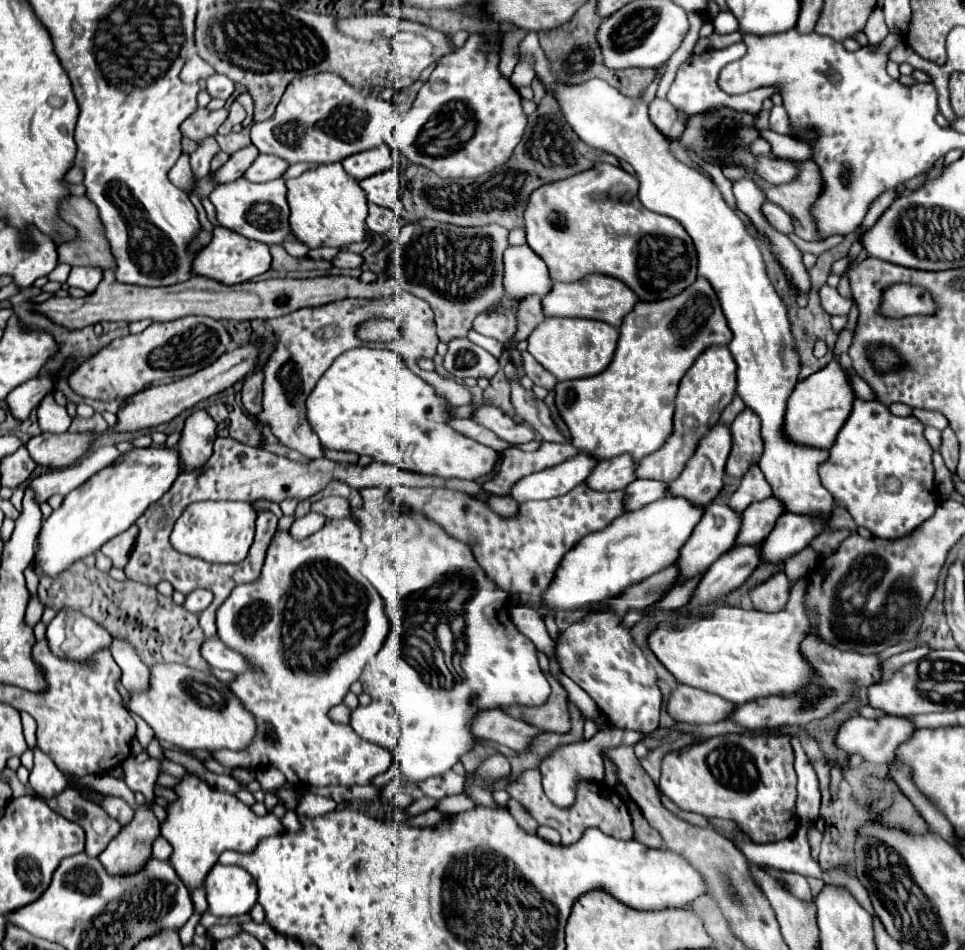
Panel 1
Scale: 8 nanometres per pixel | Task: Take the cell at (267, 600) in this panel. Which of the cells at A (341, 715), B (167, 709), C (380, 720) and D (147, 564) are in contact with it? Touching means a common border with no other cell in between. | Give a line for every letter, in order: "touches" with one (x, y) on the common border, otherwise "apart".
A: touches (332, 719)
B: touches (247, 711)
C: touches (360, 736)
D: touches (243, 584)

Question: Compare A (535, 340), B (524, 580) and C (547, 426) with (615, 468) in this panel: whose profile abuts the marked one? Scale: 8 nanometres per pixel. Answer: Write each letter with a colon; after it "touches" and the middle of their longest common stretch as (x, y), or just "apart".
A: apart
B: touches (601, 491)
C: apart

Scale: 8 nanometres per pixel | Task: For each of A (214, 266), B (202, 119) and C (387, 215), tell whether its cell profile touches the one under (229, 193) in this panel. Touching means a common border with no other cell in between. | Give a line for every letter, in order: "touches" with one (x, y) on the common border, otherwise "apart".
A: touches (244, 236)
B: apart
C: apart

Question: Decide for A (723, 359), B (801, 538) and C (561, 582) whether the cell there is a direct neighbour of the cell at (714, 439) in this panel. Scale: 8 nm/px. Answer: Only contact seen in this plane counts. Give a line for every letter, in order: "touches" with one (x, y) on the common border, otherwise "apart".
A: touches (692, 455)
B: apart
C: touches (686, 500)

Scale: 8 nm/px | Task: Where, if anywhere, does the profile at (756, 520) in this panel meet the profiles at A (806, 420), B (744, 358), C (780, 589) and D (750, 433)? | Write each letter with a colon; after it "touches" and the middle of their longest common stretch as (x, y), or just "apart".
A: apart
B: touches (780, 502)
C: apart
D: apart

